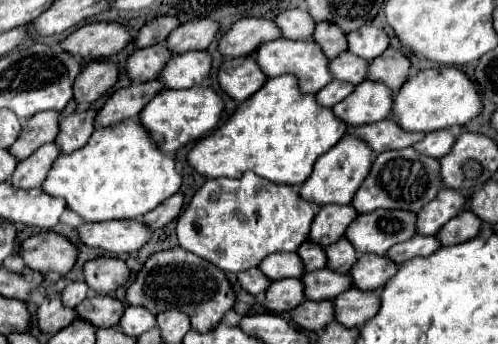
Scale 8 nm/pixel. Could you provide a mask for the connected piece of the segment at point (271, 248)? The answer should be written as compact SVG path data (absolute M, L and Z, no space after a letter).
M245 173L241 179L209 179L177 219L179 245L225 273L239 273L257 267L267 255L297 251L309 237L317 205L301 199L297 187L269 183L259 175Z

